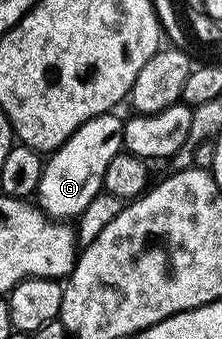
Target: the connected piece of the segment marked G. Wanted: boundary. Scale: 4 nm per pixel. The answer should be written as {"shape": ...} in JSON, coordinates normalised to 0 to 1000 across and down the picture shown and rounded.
{"shape":[[[505,327],[401,351],[401,363],[347,375],[347,386],[329,386],[329,398],[311,398],[311,410],[293,410],[293,422],[275,422],[275,434],[207,466],[167,572],[167,602],[216,640],[351,646],[401,608],[401,599],[414,599],[423,581],[468,566],[473,504],[486,499],[509,457],[527,457],[554,440],[559,348],[532,345],[527,336],[532,330]]]}

